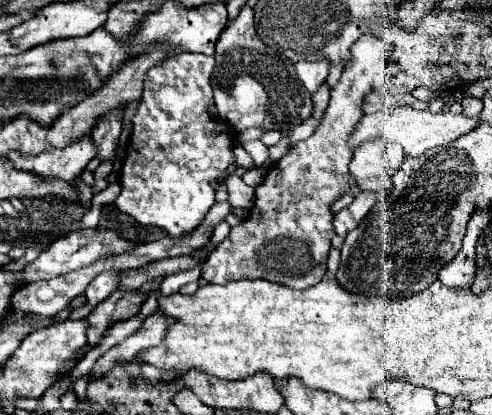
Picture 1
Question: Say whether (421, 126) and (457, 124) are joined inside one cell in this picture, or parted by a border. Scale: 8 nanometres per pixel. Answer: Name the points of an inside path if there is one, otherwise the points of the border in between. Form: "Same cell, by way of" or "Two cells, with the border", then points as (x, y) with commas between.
Same cell, by way of (439, 127)

